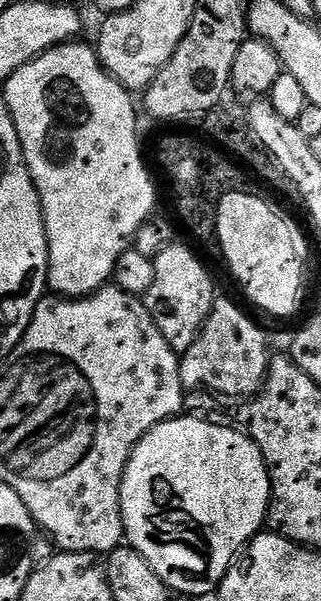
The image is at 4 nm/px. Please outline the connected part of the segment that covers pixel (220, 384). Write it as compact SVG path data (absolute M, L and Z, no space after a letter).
M217 298L193 344L180 357L181 383L186 389L202 384L209 392L253 398L268 377L270 359L264 330L255 321L249 320L248 314L239 305Z

